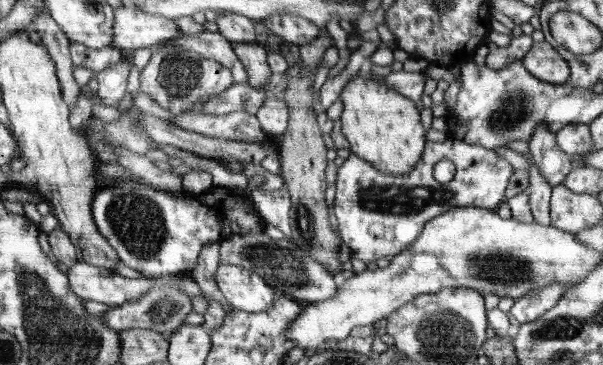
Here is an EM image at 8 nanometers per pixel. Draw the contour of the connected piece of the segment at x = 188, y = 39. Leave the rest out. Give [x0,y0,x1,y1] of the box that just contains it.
[150,29,247,84]

